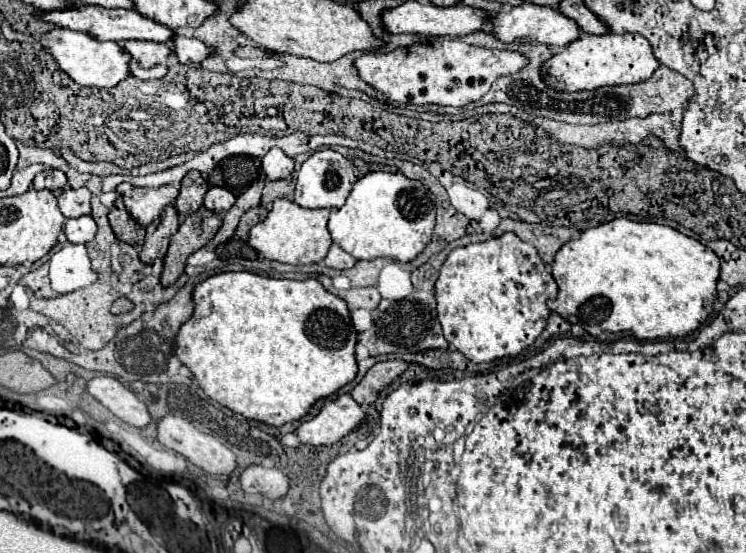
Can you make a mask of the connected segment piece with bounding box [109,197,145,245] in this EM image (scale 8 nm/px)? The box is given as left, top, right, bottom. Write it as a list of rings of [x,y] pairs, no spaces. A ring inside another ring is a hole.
[[[117,197],[115,205],[111,207],[109,211],[109,223],[113,227],[113,233],[121,239],[121,241],[127,241],[131,245],[141,245],[143,239],[145,239],[145,227],[139,225],[125,209],[123,205],[123,199]]]

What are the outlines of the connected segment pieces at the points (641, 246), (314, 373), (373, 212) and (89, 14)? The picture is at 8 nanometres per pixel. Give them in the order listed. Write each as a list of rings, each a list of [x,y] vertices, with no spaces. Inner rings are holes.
[[[613,219],[567,241],[567,245],[563,245],[555,255],[551,273],[559,285],[559,293],[553,301],[547,301],[547,307],[559,313],[565,321],[581,325],[597,339],[613,335],[653,341],[689,335],[709,317],[713,301],[717,299],[715,283],[719,279],[719,259],[709,247],[673,227]]]
[[[227,271],[227,273],[217,273],[207,277],[205,281],[201,281],[199,285],[195,285],[193,289],[193,303],[195,303],[195,311],[191,315],[191,319],[187,319],[175,339],[175,353],[179,357],[179,361],[183,365],[187,365],[191,369],[191,373],[195,375],[199,387],[217,403],[221,403],[223,407],[247,417],[247,419],[255,419],[255,421],[263,421],[269,423],[273,427],[281,427],[283,423],[289,421],[297,421],[301,419],[309,407],[321,399],[321,397],[329,397],[335,391],[339,391],[343,385],[347,385],[349,381],[353,381],[353,377],[357,375],[357,361],[355,361],[355,343],[357,343],[357,331],[351,325],[351,317],[347,311],[347,305],[343,299],[331,295],[317,279],[305,279],[305,281],[293,281],[293,279],[273,279],[273,277],[263,277],[257,273],[249,273],[249,271]]]
[[[375,171],[361,177],[355,183],[353,191],[349,193],[345,205],[329,215],[329,233],[333,237],[333,243],[351,253],[355,259],[389,257],[401,263],[413,261],[431,241],[433,225],[435,225],[435,205],[429,189],[421,181],[407,179],[403,173],[387,173],[387,171]]]
[[[81,5],[75,9],[67,9],[67,11],[47,11],[47,13],[39,13],[37,15],[43,21],[51,21],[57,27],[65,27],[65,29],[73,29],[73,31],[81,31],[81,33],[91,33],[93,37],[101,39],[101,41],[117,41],[117,43],[125,43],[129,39],[141,39],[141,41],[157,41],[157,43],[169,43],[173,41],[175,33],[171,27],[161,25],[149,17],[143,17],[141,13],[133,11],[133,9],[103,9],[97,5]]]

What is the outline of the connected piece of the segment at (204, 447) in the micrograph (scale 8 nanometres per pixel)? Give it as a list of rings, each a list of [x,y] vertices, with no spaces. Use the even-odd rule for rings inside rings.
[[[165,415],[157,423],[157,439],[211,475],[229,475],[235,469],[235,455],[217,437],[197,431],[183,415]]]

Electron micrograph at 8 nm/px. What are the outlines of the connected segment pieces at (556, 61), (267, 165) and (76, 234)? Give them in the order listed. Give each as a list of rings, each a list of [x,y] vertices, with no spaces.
[[[583,33],[579,41],[573,41],[565,51],[553,55],[543,65],[543,73],[545,73],[547,85],[551,85],[553,89],[571,93],[571,91],[585,91],[585,89],[589,91],[589,89],[597,89],[605,85],[641,83],[641,81],[647,81],[655,73],[657,67],[659,67],[659,61],[653,55],[653,49],[643,35]]]
[[[273,147],[265,157],[263,157],[263,173],[267,179],[289,179],[293,173],[293,159],[287,157],[281,149]]]
[[[83,215],[77,219],[67,219],[65,235],[71,243],[89,243],[95,237],[97,225],[91,215]]]

